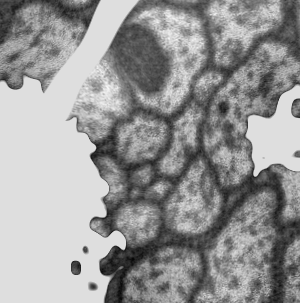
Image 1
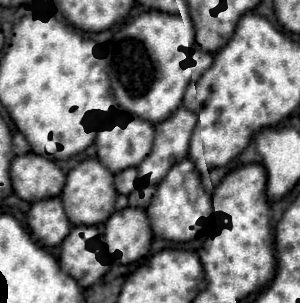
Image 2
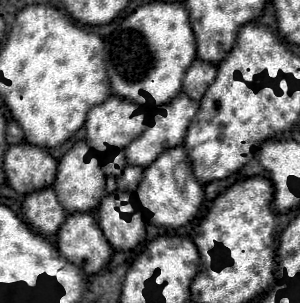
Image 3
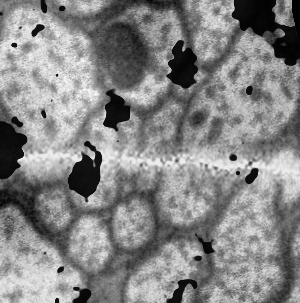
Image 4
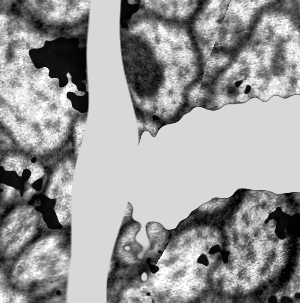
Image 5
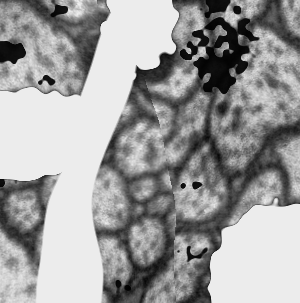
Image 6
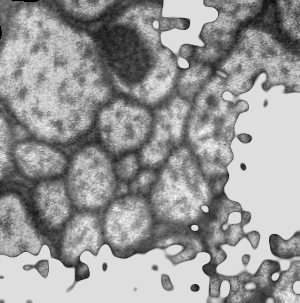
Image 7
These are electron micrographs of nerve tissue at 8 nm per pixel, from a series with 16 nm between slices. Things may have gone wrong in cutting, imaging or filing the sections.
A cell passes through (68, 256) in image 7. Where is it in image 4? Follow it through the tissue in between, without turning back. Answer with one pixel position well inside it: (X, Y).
(89, 244)

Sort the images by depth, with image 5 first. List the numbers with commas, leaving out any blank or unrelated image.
5, 1, 3, 7, 2, 6, 4

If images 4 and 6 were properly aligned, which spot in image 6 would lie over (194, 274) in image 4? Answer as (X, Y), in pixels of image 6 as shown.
(198, 263)

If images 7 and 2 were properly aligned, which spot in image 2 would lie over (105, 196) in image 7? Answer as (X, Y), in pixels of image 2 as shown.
(104, 210)

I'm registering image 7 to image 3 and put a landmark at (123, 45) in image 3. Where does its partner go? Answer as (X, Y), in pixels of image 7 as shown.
(116, 43)

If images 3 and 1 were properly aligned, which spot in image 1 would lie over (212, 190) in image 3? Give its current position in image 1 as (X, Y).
(232, 201)

